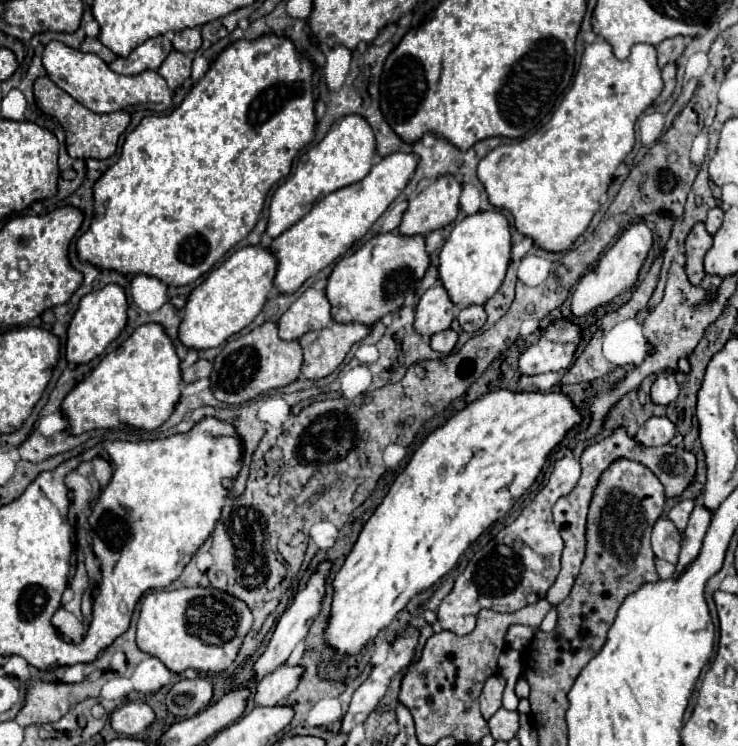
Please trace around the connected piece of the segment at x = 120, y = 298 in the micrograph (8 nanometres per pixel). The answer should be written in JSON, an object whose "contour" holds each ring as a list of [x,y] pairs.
{"contour":[[[108,284],[98,292],[86,294],[80,300],[80,306],[66,332],[66,360],[74,364],[88,364],[96,356],[100,356],[126,326],[126,310],[128,310],[126,294],[124,288],[120,288],[118,284]]]}

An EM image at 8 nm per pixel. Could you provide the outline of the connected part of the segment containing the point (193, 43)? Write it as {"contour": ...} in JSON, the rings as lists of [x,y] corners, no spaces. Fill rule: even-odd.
{"contour":[[[186,28],[182,32],[176,32],[172,38],[174,50],[178,52],[196,52],[202,46],[202,36],[200,30],[197,28]]]}

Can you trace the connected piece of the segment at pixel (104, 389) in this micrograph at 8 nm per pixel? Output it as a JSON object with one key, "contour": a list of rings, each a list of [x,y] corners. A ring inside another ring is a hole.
{"contour":[[[144,324],[136,328],[134,334],[126,338],[118,348],[106,354],[100,360],[100,364],[80,384],[74,386],[74,390],[62,400],[60,410],[64,418],[68,420],[68,434],[72,436],[80,436],[96,428],[118,428],[120,424],[128,424],[128,426],[144,428],[144,430],[156,430],[170,418],[180,398],[180,384],[182,384],[180,360],[174,352],[170,338],[166,336],[160,324]]]}

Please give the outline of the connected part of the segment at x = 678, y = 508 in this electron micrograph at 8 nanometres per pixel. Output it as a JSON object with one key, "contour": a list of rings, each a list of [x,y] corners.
{"contour":[[[682,500],[668,514],[668,518],[674,522],[674,526],[678,528],[680,534],[686,530],[686,524],[688,524],[688,518],[690,518],[692,510],[694,510],[694,500]]]}

